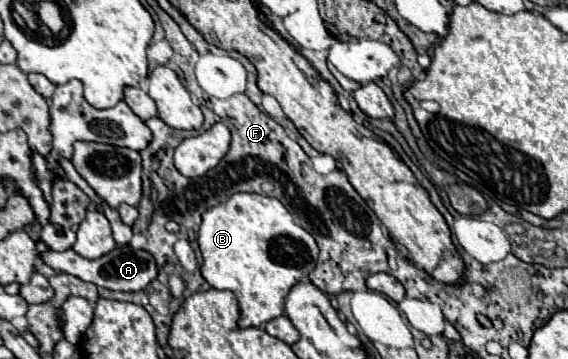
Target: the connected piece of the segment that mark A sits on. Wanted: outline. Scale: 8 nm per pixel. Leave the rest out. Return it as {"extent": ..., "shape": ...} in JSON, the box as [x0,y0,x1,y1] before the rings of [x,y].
{"extent":[38,240,160,292],"shape":[[[38,240],[38,254],[40,258],[52,266],[58,272],[64,274],[72,274],[84,282],[96,284],[100,288],[108,288],[108,290],[118,290],[118,292],[140,292],[144,290],[152,280],[156,280],[160,268],[156,264],[156,258],[146,252],[146,250],[132,250],[130,246],[116,246],[112,252],[96,258],[96,260],[84,260],[80,254],[76,254],[74,250],[64,250],[64,252],[54,252],[48,250],[42,240]]]}

